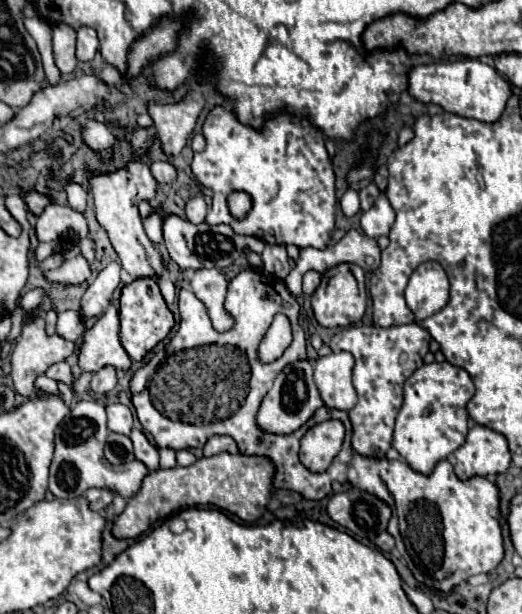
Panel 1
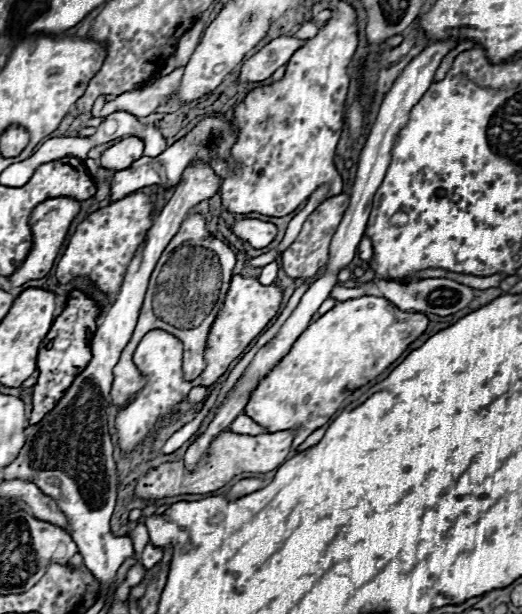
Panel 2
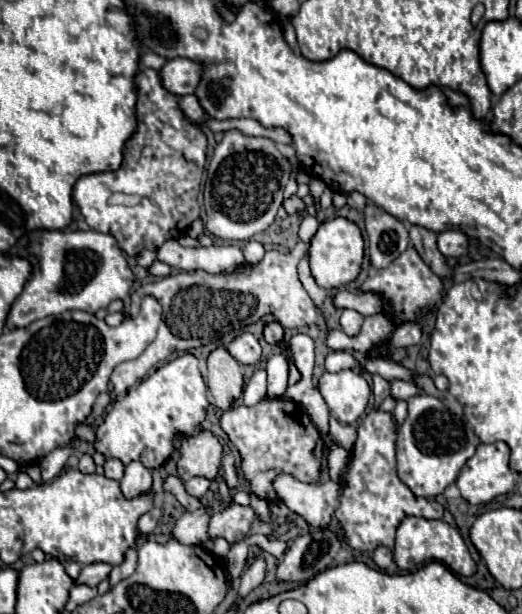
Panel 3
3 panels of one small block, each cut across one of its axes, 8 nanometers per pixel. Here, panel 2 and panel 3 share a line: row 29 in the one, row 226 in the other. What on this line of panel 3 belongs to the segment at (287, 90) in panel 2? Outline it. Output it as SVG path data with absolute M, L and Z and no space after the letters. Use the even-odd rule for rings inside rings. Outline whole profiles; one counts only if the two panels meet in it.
M332 218L324 224L320 224L318 232L314 234L310 242L310 270L316 282L322 288L342 288L348 286L352 280L358 278L360 268L362 268L362 258L364 258L364 240L360 228L346 220L346 218Z

